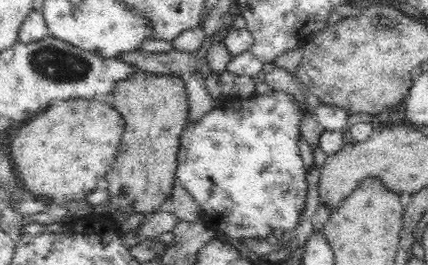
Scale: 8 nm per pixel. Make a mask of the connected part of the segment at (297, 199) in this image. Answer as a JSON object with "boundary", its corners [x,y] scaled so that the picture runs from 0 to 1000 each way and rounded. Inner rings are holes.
{"boundary":[[[636,343],[631,355],[593,355],[582,374],[540,362],[519,392],[507,396],[491,426],[481,426],[467,457],[437,472],[423,506],[421,555],[414,577],[414,645],[409,657],[411,691],[421,694],[435,725],[444,728],[458,766],[472,785],[470,834],[502,872],[523,879],[537,902],[565,913],[565,902],[621,902],[636,864],[659,864],[659,872],[682,872],[701,842],[701,808],[715,781],[715,736],[720,736],[717,642],[710,634],[710,608],[701,589],[699,517],[703,509],[701,472],[710,442],[706,411],[692,392],[687,366],[661,343]]]}

